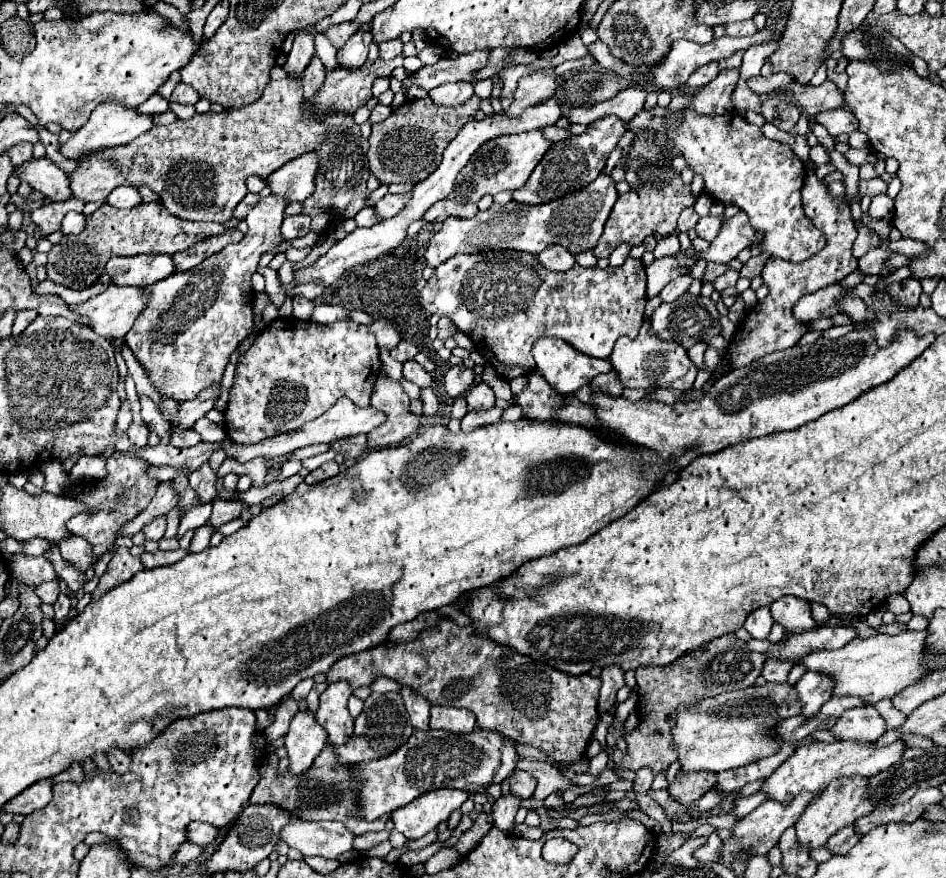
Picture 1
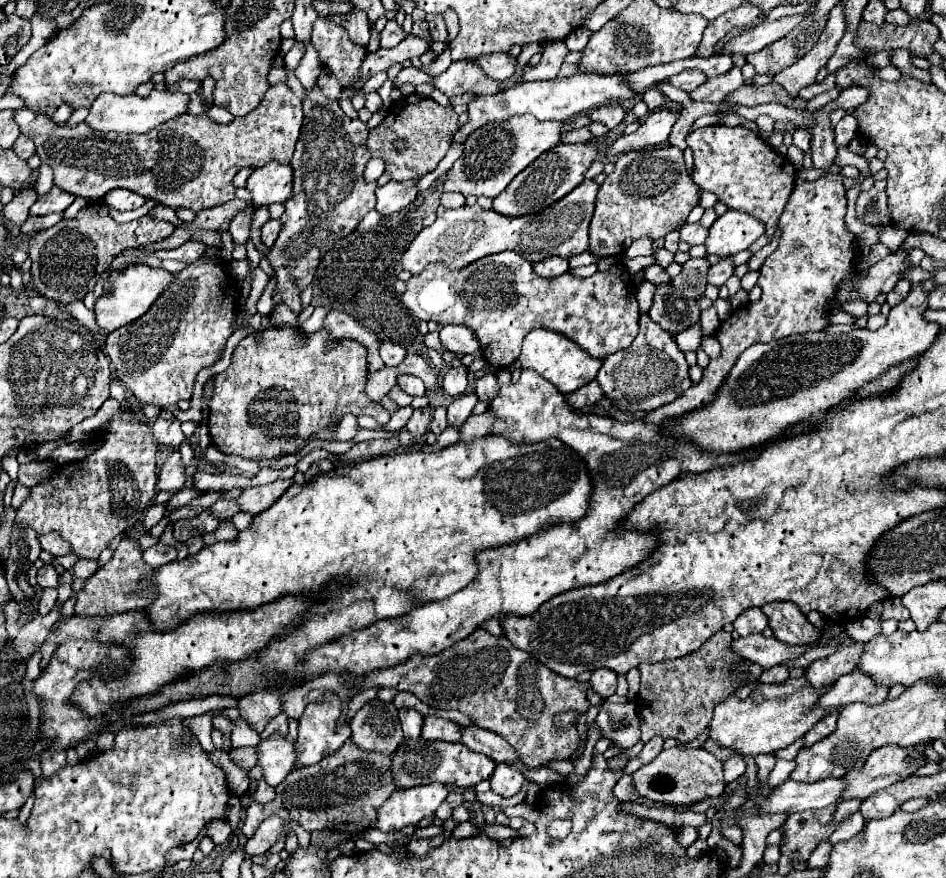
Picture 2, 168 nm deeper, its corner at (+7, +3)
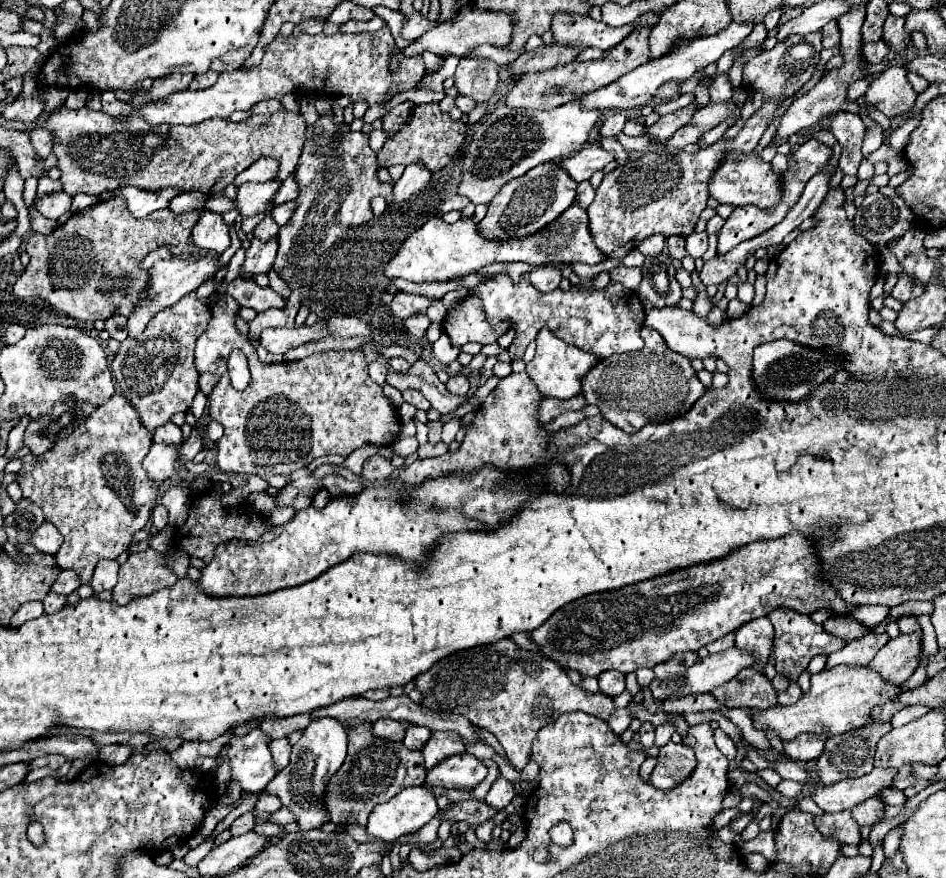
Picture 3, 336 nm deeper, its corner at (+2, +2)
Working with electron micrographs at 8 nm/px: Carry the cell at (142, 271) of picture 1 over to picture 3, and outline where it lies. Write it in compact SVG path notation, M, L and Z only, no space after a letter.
M207 211L197 221L191 239L197 247L213 249L217 253L223 253L231 245L231 235L229 235L227 223L223 221L223 217L219 213L211 213L211 211Z

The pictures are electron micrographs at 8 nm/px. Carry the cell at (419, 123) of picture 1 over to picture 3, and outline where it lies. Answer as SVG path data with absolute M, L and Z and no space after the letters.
M427 103L427 105L417 105L411 111L411 117L403 123L401 131L391 135L383 149L377 153L379 165L381 167L391 167L395 163L401 165L413 165L413 163L423 163L431 173L441 171L451 157L457 153L459 145L465 139L465 123L451 119L449 113L443 113L437 103Z

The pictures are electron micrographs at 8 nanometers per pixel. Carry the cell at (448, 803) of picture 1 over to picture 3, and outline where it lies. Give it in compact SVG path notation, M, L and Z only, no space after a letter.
M407 787L391 801L373 809L367 833L385 841L397 841L403 833L417 831L427 825L437 811L435 795L427 787Z

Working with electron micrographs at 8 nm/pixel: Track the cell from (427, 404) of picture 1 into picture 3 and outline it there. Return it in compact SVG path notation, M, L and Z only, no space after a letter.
M409 437L409 439L397 439L397 441L393 443L393 447L395 447L395 451L397 451L399 455L407 457L407 455L413 455L413 453L417 451L419 443L417 443L415 437Z

